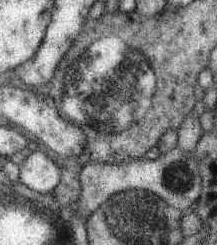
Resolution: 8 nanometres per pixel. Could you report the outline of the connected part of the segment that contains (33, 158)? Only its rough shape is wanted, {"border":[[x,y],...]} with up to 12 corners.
{"border":[[45,153],[19,164],[18,181],[47,193],[59,185],[59,167]]}

